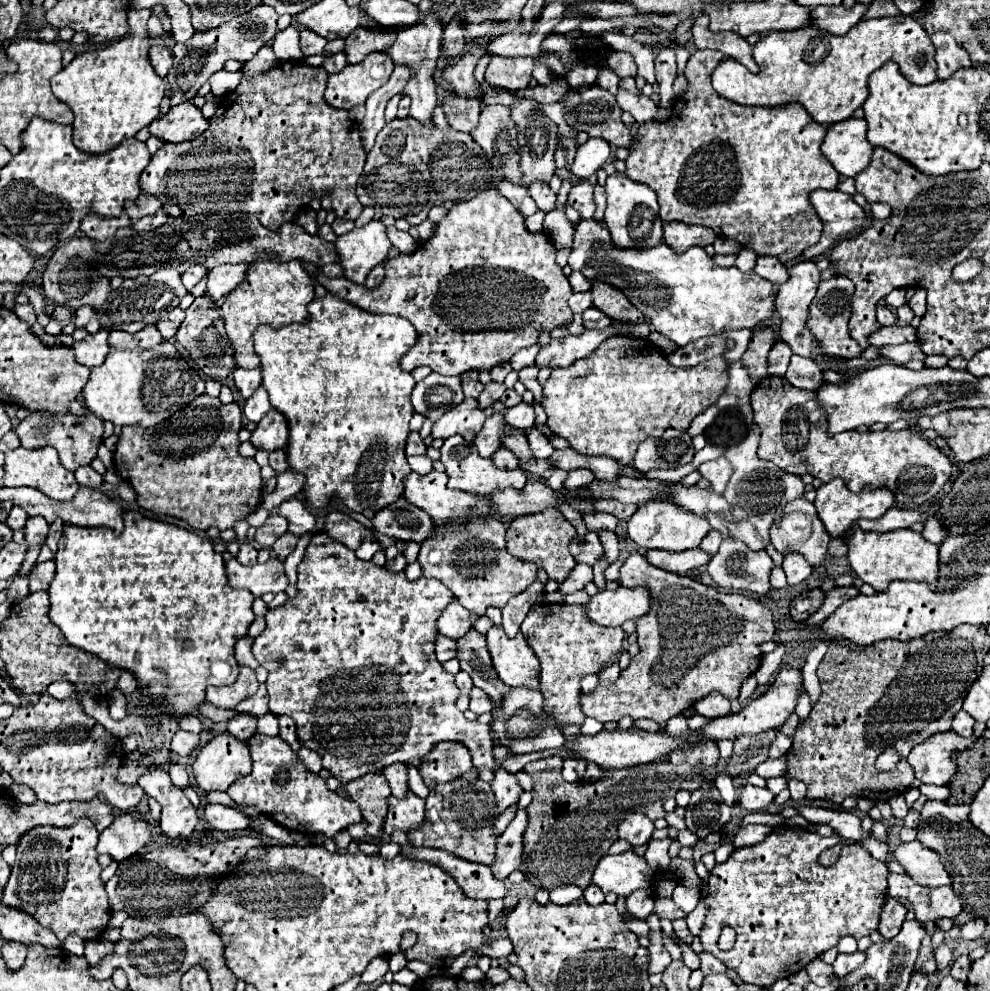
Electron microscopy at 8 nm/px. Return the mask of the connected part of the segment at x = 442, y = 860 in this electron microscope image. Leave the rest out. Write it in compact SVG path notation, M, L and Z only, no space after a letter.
M404 846L402 848L404 856L418 858L432 862L440 868L444 868L464 890L468 898L474 900L492 900L492 898L504 898L506 896L506 886L504 882L496 880L490 872L490 866L468 862L460 856L448 854L446 850L438 848L416 848L416 846Z

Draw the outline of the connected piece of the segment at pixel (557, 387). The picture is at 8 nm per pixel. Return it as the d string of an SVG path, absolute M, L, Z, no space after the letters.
M610 336L588 358L576 360L568 368L554 368L542 386L542 408L548 414L546 426L560 438L568 440L570 448L588 456L608 456L624 466L634 462L640 442L646 438L660 438L666 428L688 430L690 422L708 406L716 404L728 384L728 362L716 356L692 368L676 368L668 364L666 356L642 338Z

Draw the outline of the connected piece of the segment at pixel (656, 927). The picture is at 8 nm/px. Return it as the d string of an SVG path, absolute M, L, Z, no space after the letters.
M650 914L646 919L650 928L650 966L648 966L648 972L650 974L660 974L666 970L666 966L672 962L668 950L664 948L662 944L662 926L660 925L660 919L655 914Z

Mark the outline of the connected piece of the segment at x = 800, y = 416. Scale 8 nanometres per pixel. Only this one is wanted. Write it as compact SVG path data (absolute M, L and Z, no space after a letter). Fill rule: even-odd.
M764 378L754 390L752 410L754 422L760 428L758 456L774 462L788 474L812 474L822 482L842 478L852 492L888 488L894 492L896 502L904 506L932 500L952 476L950 458L910 430L864 434L850 430L830 438L826 434L824 412L820 412L814 392L794 388L786 378Z

